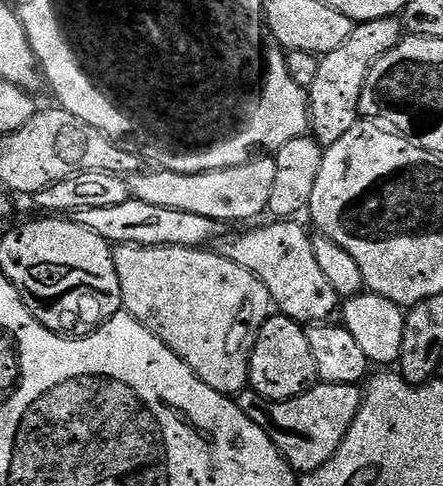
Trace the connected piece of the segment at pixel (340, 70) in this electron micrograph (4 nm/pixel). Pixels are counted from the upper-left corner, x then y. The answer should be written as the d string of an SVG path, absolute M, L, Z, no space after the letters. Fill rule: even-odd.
M398 17L382 18L358 23L352 29L349 40L341 44L341 48L333 48L333 52L319 58L317 80L309 87L307 99L311 105L310 133L320 146L326 148L337 144L349 128L361 121L359 105L361 92L365 88L365 80L378 58L386 56L393 47L403 41L405 27Z

